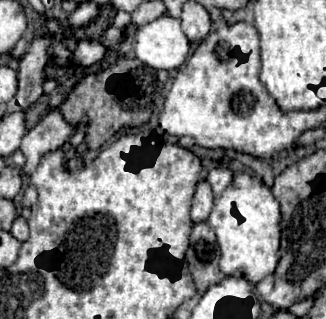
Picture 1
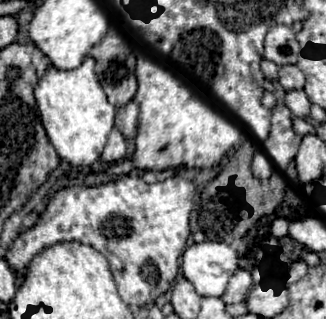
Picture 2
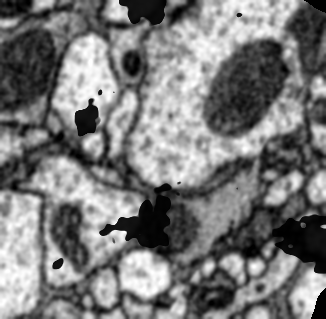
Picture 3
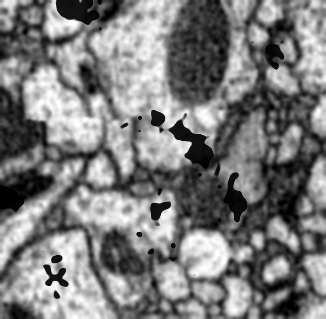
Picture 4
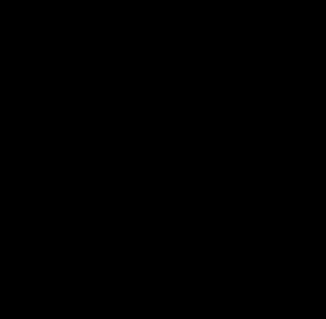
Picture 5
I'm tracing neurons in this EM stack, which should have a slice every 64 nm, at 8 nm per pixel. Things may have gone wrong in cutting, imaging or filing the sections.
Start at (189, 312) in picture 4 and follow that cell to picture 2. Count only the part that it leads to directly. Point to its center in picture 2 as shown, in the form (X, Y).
(213, 317)

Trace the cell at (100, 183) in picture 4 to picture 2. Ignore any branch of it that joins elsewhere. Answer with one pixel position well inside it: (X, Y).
(116, 148)

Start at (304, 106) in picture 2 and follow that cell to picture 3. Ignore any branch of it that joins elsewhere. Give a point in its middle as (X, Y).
(323, 140)

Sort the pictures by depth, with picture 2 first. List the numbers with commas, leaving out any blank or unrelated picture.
2, 1, 3, 4

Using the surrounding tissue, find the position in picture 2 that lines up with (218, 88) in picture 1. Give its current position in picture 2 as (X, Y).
(140, 236)

